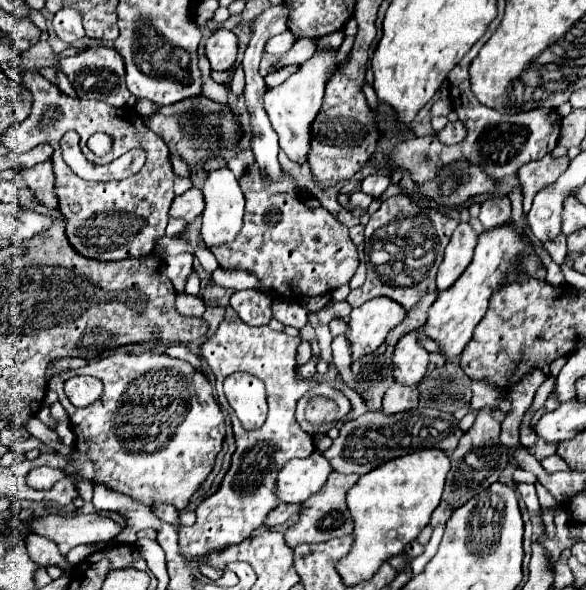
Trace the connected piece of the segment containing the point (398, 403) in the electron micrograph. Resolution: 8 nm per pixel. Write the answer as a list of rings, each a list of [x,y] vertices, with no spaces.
[[[394,383],[384,393],[384,401],[382,401],[384,415],[410,411],[414,407],[418,407],[418,387],[402,387],[400,383]]]

